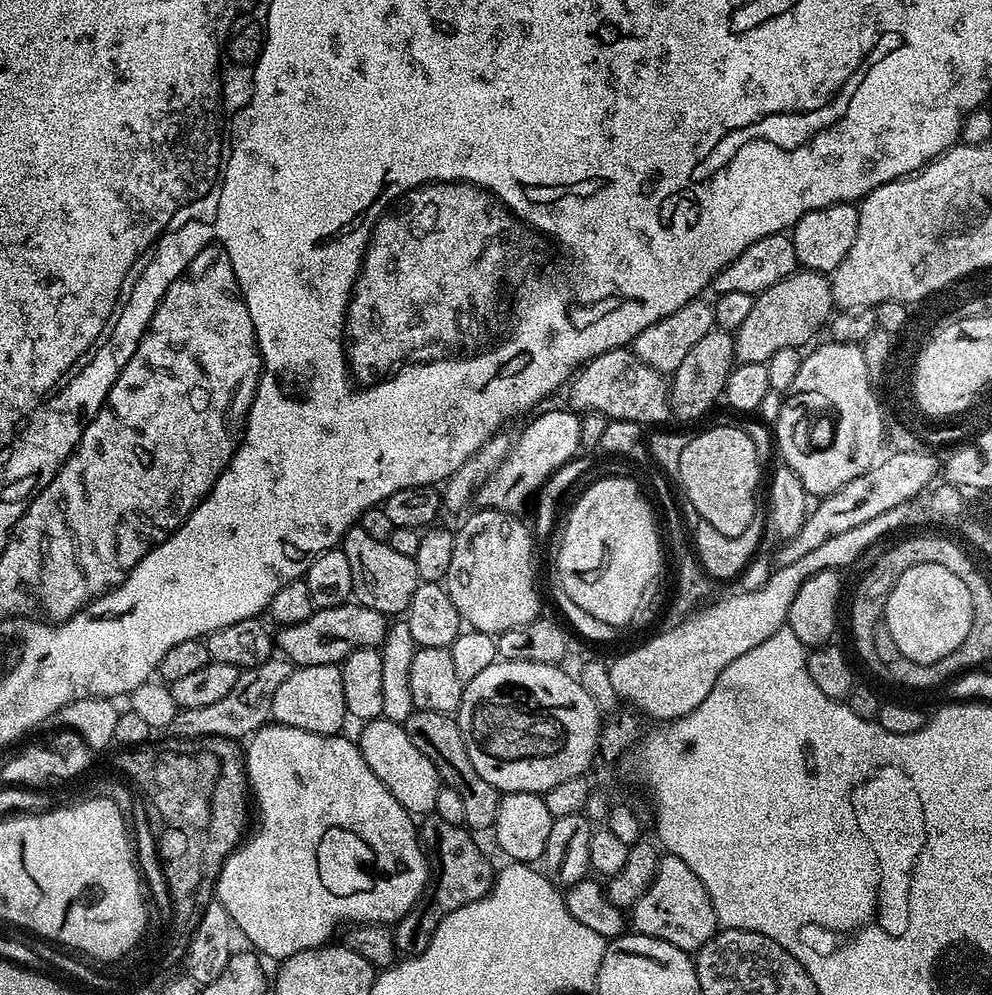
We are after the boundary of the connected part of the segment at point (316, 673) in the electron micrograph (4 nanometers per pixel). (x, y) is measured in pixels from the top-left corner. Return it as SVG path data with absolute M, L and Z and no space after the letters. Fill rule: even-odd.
M335 664L326 666L293 667L290 678L278 686L274 694L272 720L298 730L306 730L323 736L334 736L346 721L346 698L342 698L342 674Z

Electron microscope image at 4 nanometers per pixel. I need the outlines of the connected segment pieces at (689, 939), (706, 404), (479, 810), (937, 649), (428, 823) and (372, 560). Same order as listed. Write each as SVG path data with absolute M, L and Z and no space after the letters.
M667 854L660 856L654 878L646 894L642 894L636 907L631 909L630 920L636 923L635 931L639 935L670 942L689 954L699 952L718 931L718 921L710 894L706 894L706 886L698 882L698 874L694 874L694 870L690 870L682 858Z
M713 330L706 333L694 346L690 354L682 358L682 366L670 376L670 412L680 420L696 420L704 416L723 397L724 387L728 381L736 360L736 341L728 330Z
M417 710L406 718L403 724L410 742L426 754L426 758L432 760L436 773L440 775L443 787L454 790L462 798L462 810L466 814L464 824L469 829L491 829L498 818L498 806L500 805L501 791L490 786L478 770L474 770L474 762L470 762L470 754L466 750L466 742L462 738L457 717L447 712L435 712L434 710Z
M923 564L910 566L910 570L894 582L882 622L890 630L890 638L894 638L894 646L898 646L910 662L933 664L958 650L960 640L967 633L968 621L972 618L974 606L970 590L966 590L966 582L962 582L958 574L946 570L946 566Z
M429 814L419 821L418 835L421 848L428 850L431 849L431 844L436 844L436 857L431 857L428 885L420 895L420 900L394 925L397 953L405 957L422 954L442 918L482 898L492 888L494 879L494 867L492 868L491 862L484 857L483 850L476 845L476 840L472 837L475 835L467 827L442 822L442 818Z
M353 526L347 532L342 547L346 559L350 562L350 578L355 603L366 606L370 610L378 610L383 616L389 618L407 613L410 598L414 598L414 590L418 590L422 582L417 561L405 554L398 554L391 549L389 541L373 538L359 526Z

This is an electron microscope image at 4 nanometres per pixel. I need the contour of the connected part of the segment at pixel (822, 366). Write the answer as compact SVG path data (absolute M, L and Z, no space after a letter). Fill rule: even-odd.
M817 343L811 349L813 352L801 359L798 374L788 387L779 412L774 416L776 444L784 459L781 461L790 470L794 470L794 474L798 474L802 486L812 498L829 496L834 490L846 486L850 478L858 478L858 474L877 463L881 455L880 443L884 444L886 440L886 423L884 424L884 416L880 413L882 400L866 366L863 347L860 344L827 343Z

